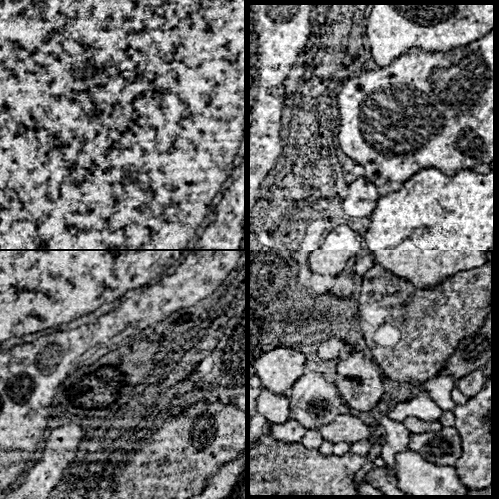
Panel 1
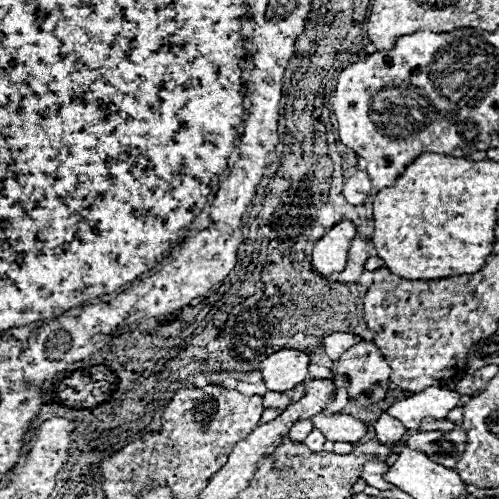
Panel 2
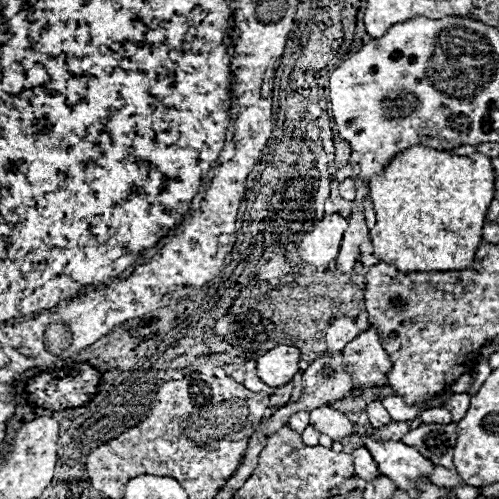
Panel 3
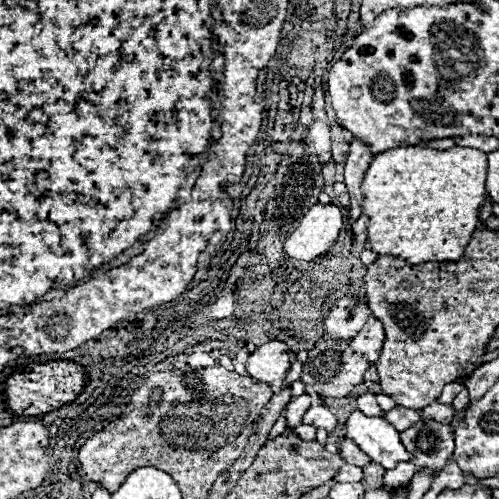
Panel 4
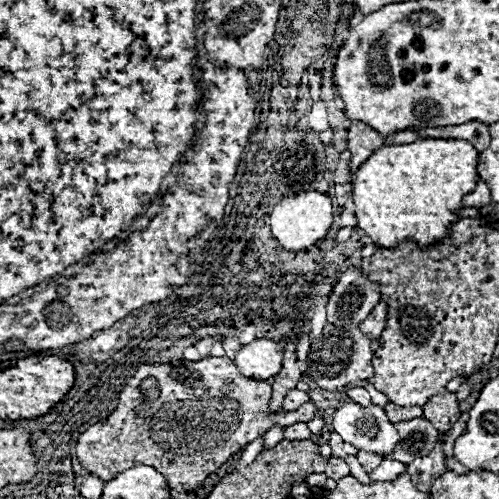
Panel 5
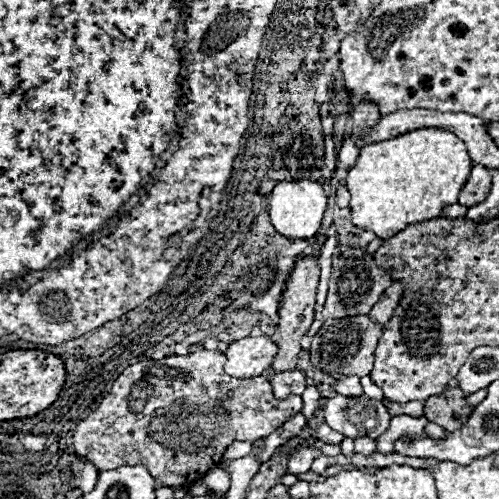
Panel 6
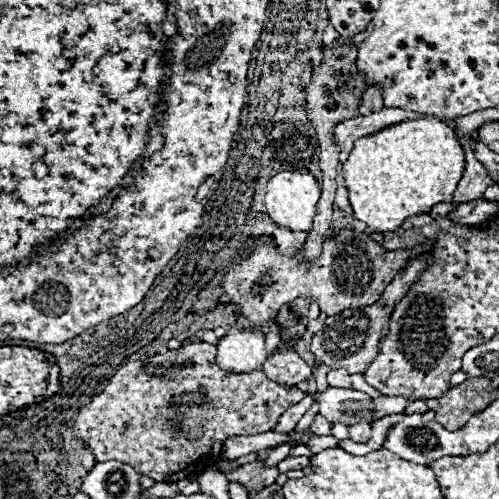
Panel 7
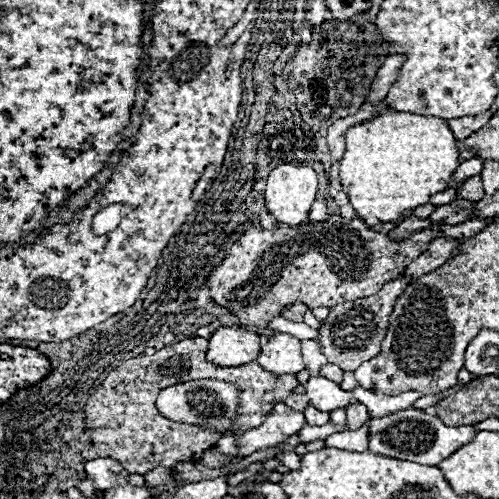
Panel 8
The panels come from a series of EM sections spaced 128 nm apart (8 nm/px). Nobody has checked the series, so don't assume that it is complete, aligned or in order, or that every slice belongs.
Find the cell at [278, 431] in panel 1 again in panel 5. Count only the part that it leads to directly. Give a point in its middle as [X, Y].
[296, 398]

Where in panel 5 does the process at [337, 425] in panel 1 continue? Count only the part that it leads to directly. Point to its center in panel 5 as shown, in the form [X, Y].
[165, 399]

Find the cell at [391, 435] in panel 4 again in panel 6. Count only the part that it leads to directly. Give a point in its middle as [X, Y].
[361, 417]

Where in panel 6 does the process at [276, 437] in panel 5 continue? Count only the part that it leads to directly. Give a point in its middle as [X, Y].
[241, 471]

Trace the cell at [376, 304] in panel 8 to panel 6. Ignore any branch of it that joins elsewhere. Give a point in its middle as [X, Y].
[345, 348]

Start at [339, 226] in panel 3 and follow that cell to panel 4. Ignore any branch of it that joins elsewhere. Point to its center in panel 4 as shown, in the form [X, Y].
[319, 229]

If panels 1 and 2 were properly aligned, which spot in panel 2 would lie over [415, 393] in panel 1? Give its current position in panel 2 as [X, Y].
[423, 398]

